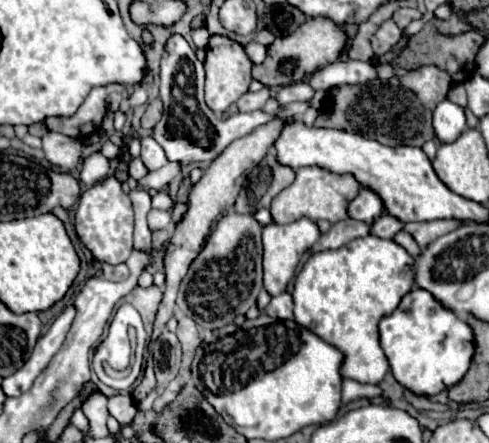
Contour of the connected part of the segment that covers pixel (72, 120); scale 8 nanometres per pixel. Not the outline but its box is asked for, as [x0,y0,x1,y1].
[44,84,126,138]

